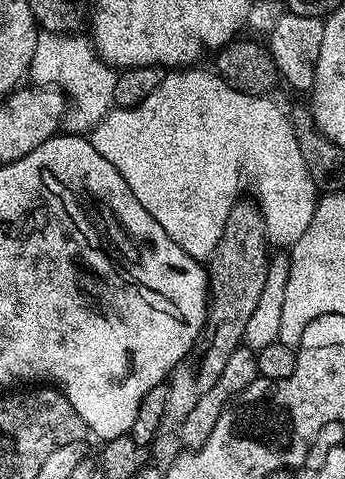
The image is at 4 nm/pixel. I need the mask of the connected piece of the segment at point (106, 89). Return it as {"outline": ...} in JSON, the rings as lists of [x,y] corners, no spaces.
{"outline":[[[74,33],[39,34],[36,53],[32,53],[29,74],[43,87],[57,87],[72,104],[68,111],[68,127],[74,133],[89,133],[114,107],[114,94],[119,72],[98,56],[89,38],[78,39]]]}

